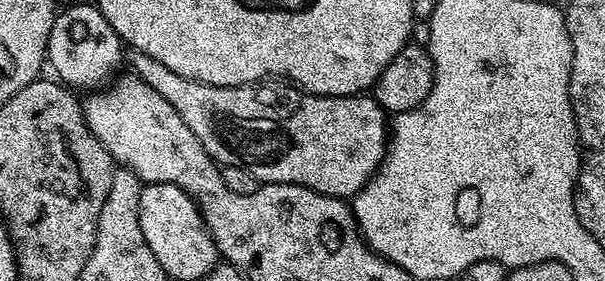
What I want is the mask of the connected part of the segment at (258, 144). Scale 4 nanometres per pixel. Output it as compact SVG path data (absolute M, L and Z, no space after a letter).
M129 50L126 59L132 62L131 70L134 74L146 81L146 85L150 85L154 93L159 93L174 108L174 113L186 121L190 133L198 137L206 153L217 164L250 169L250 173L254 173L261 184L302 185L323 195L348 201L370 182L380 162L388 154L390 119L371 94L311 95L309 91L284 81L257 81L219 87L182 77L182 73L166 69L166 65L154 61L154 57L141 51Z

